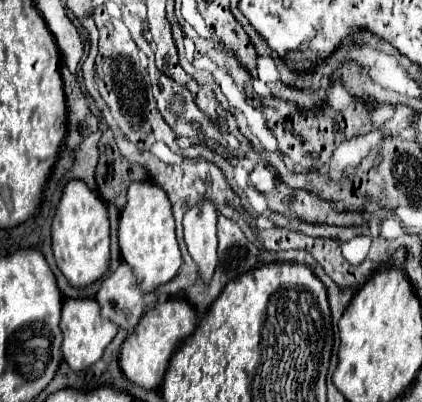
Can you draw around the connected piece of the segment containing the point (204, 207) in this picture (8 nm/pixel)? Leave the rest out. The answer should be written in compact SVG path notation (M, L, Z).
M203 200L201 204L187 210L183 218L185 226L185 244L189 254L199 266L199 276L205 284L211 280L217 266L217 210L211 200Z

